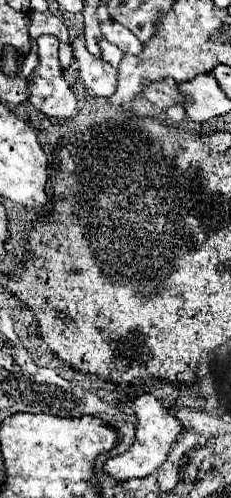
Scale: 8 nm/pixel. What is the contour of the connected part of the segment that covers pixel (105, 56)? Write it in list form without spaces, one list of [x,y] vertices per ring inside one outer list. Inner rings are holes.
[[[101,37],[101,39],[99,39],[99,45],[101,45],[101,59],[103,59],[103,61],[107,61],[111,67],[119,69],[119,63],[121,63],[123,53],[121,53],[115,45],[111,45],[105,37]]]

